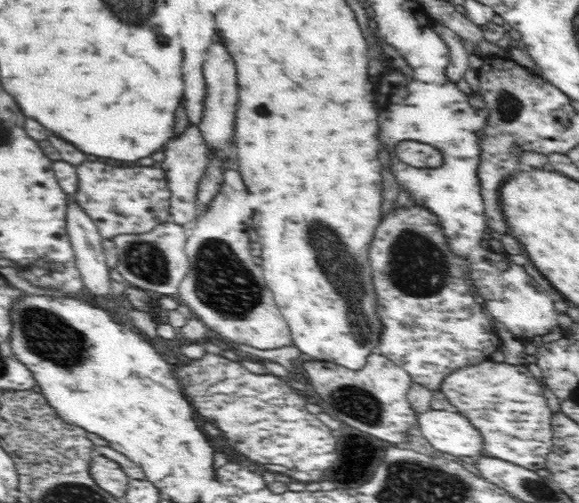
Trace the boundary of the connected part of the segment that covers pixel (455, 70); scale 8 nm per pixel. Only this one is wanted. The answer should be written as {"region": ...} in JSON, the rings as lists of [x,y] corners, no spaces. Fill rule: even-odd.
{"region":[[[431,22],[432,28],[443,39],[443,42],[447,45],[449,50],[449,65],[447,66],[445,75],[447,79],[457,83],[461,81],[465,71],[469,69],[469,53],[467,49],[462,45],[459,36],[454,31],[451,31],[448,27],[440,25],[436,22]]]}

